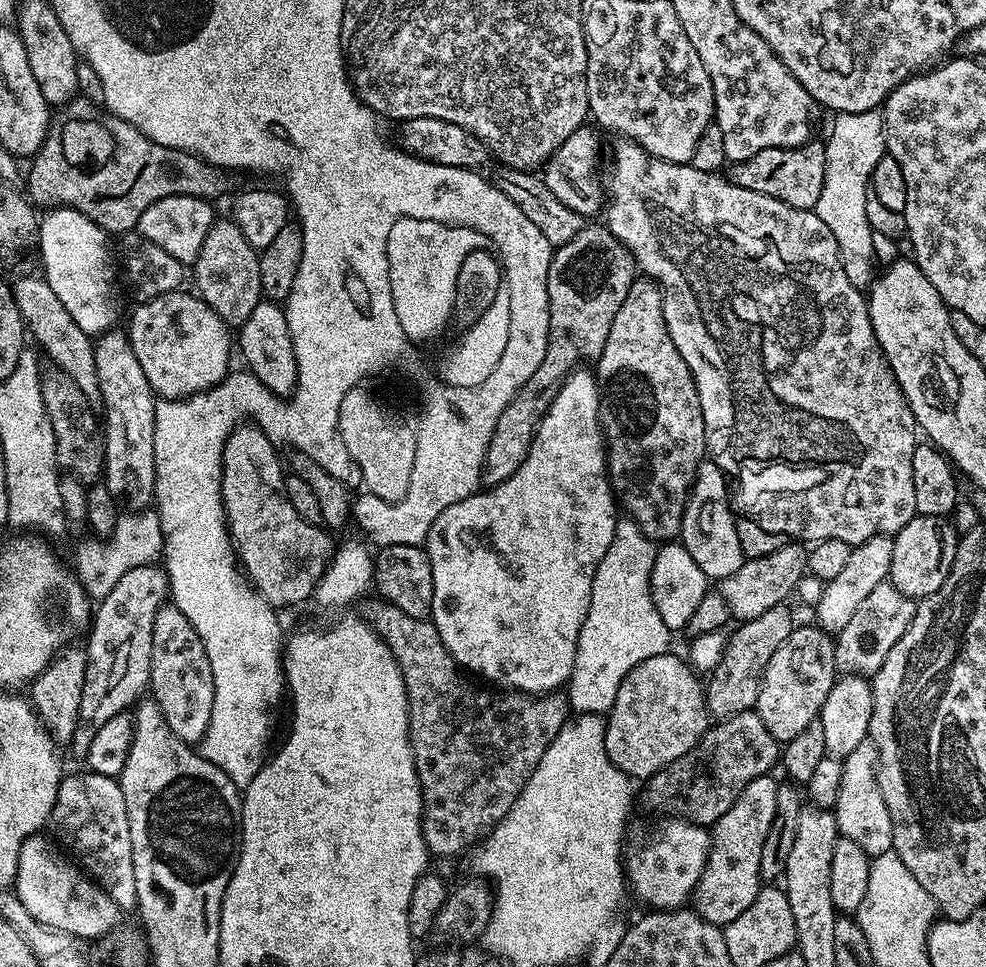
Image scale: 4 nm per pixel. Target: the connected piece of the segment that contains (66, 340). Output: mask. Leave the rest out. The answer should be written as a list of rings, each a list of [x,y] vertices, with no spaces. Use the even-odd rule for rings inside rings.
[[[40,274],[20,276],[16,281],[14,279],[11,281],[10,287],[14,302],[20,311],[20,318],[24,322],[25,329],[30,333],[31,339],[33,336],[40,343],[41,348],[56,363],[53,365],[72,379],[78,386],[78,390],[82,390],[82,394],[86,394],[89,402],[94,406],[102,405],[93,341],[78,327],[78,322],[74,322],[74,318],[70,318],[70,313],[66,310],[66,306],[62,306],[58,294],[54,294],[54,290],[50,290],[48,281]]]

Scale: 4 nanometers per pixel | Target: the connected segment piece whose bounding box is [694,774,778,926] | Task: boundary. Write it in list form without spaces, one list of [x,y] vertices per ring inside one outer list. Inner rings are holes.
[[[769,774],[754,778],[754,782],[738,794],[734,806],[711,825],[712,848],[694,893],[694,910],[706,922],[721,926],[734,922],[734,918],[749,908],[750,902],[754,902],[760,893],[762,842],[766,842],[766,834],[770,834],[778,802],[778,780],[774,777]]]

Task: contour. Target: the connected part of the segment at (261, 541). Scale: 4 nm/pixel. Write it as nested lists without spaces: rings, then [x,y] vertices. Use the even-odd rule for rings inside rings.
[[[251,422],[241,423],[232,429],[224,443],[222,454],[222,502],[224,517],[228,520],[228,537],[236,550],[236,559],[248,581],[273,608],[283,610],[287,604],[300,604],[315,593],[316,585],[332,561],[334,543],[320,524],[311,524],[290,506],[286,494],[286,472],[280,469],[277,445]]]

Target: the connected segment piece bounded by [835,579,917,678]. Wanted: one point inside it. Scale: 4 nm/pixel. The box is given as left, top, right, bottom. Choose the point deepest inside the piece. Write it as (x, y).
(860, 649)

